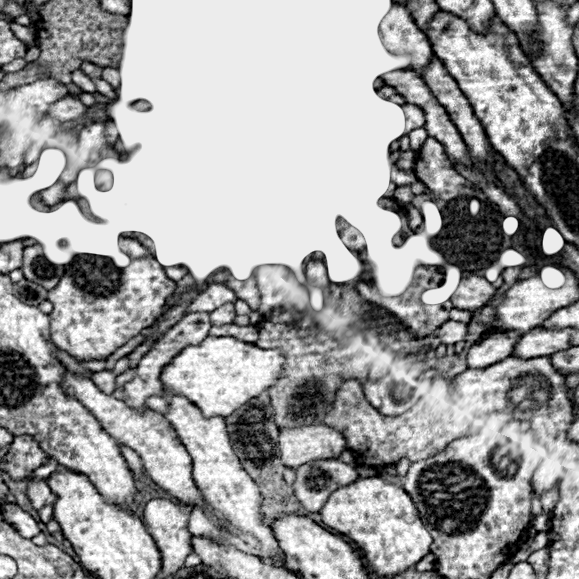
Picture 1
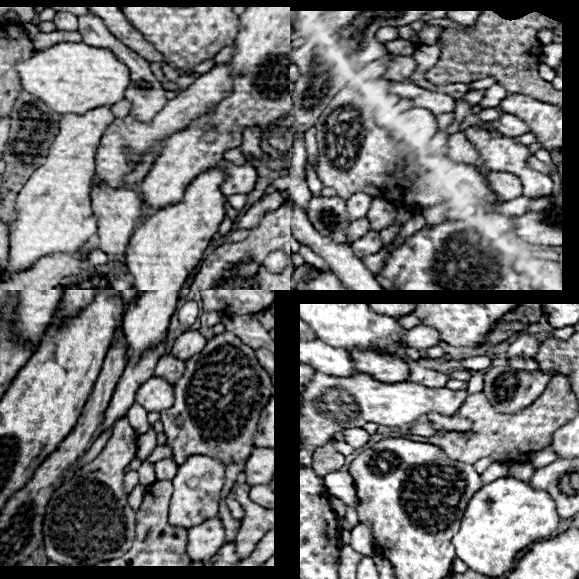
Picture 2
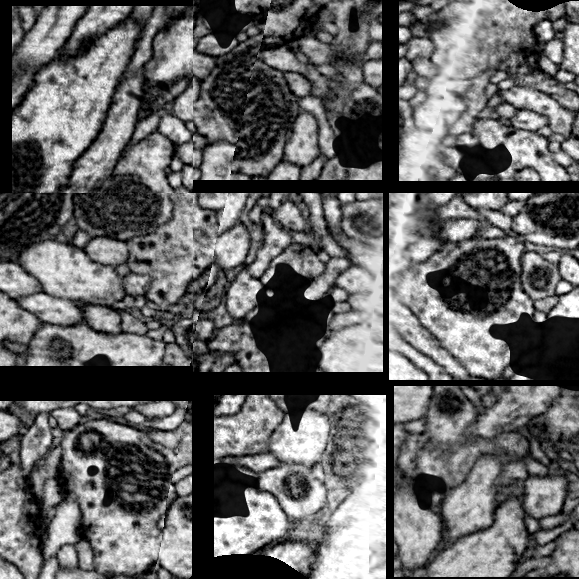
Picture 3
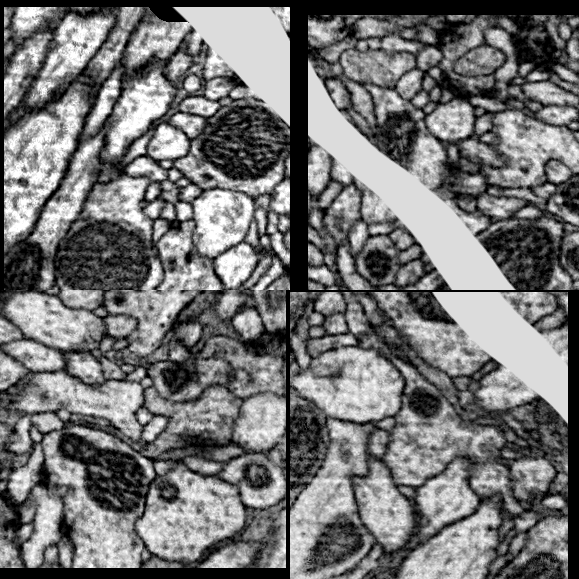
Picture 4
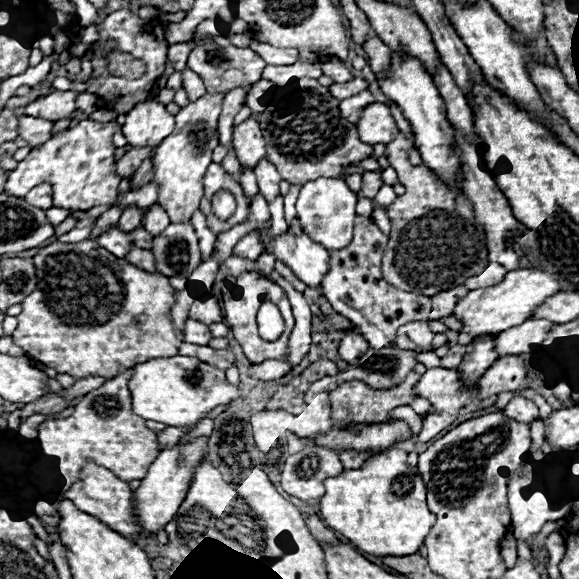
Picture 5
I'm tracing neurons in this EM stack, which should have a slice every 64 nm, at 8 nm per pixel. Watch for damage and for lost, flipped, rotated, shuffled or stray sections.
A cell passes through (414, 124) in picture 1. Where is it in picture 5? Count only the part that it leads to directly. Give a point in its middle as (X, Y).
(376, 126)

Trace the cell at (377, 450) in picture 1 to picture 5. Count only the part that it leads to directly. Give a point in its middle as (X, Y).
(353, 402)

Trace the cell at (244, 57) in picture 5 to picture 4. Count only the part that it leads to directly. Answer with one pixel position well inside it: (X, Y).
(383, 69)

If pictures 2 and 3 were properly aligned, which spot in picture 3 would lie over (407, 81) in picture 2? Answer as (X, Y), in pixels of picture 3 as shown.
(430, 66)

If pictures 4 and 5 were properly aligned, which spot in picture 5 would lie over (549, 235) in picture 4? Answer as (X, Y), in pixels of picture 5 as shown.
(45, 261)

